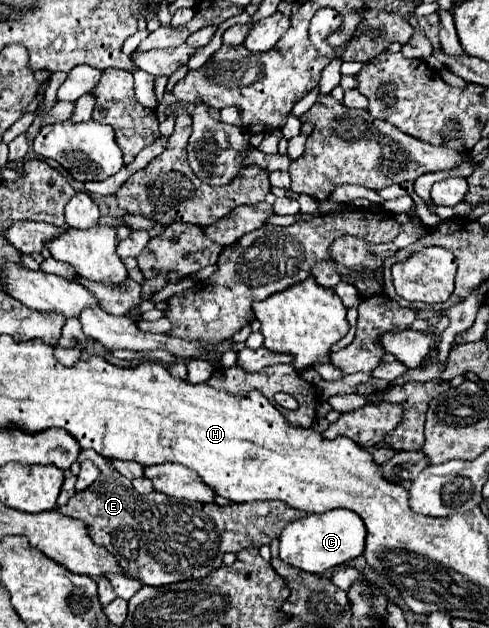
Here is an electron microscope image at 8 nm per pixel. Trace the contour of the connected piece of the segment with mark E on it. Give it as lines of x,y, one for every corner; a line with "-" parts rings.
81,450
79,462
89,460
101,468
101,476
97,484
89,486
83,492
77,492
75,496
69,498
65,506
59,506
57,510
65,516
77,518
87,526
87,532
91,540
111,552
117,560
117,564
123,568
123,574
129,578
139,580
145,586
165,586
169,582
181,582
181,580
193,580
193,578
205,578
209,572
217,570
223,562
223,554
227,552
241,552
247,546
261,548
265,542
271,542
279,538
281,530
303,518
305,512
289,508
287,504
281,502
249,502
249,504
227,504
227,506
217,506
217,504
203,504
203,502
189,502
189,500
177,500
171,496
165,496
165,506
159,504
145,504
143,496
137,496
133,492
131,480
121,476
109,462
107,458
99,456
97,452

